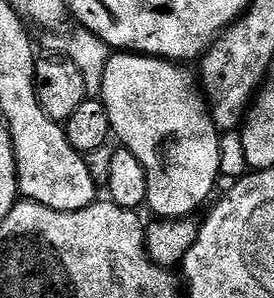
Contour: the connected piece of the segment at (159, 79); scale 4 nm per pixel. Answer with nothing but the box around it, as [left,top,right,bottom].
[98,51,222,221]

